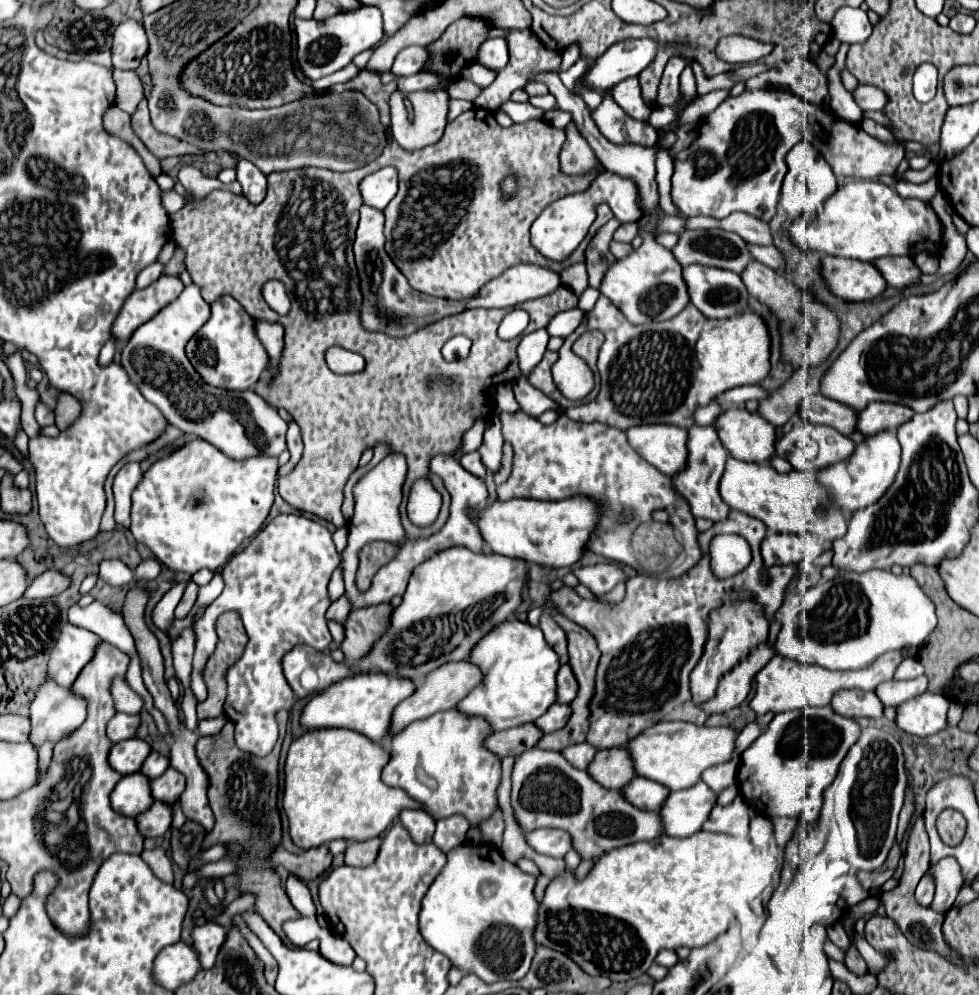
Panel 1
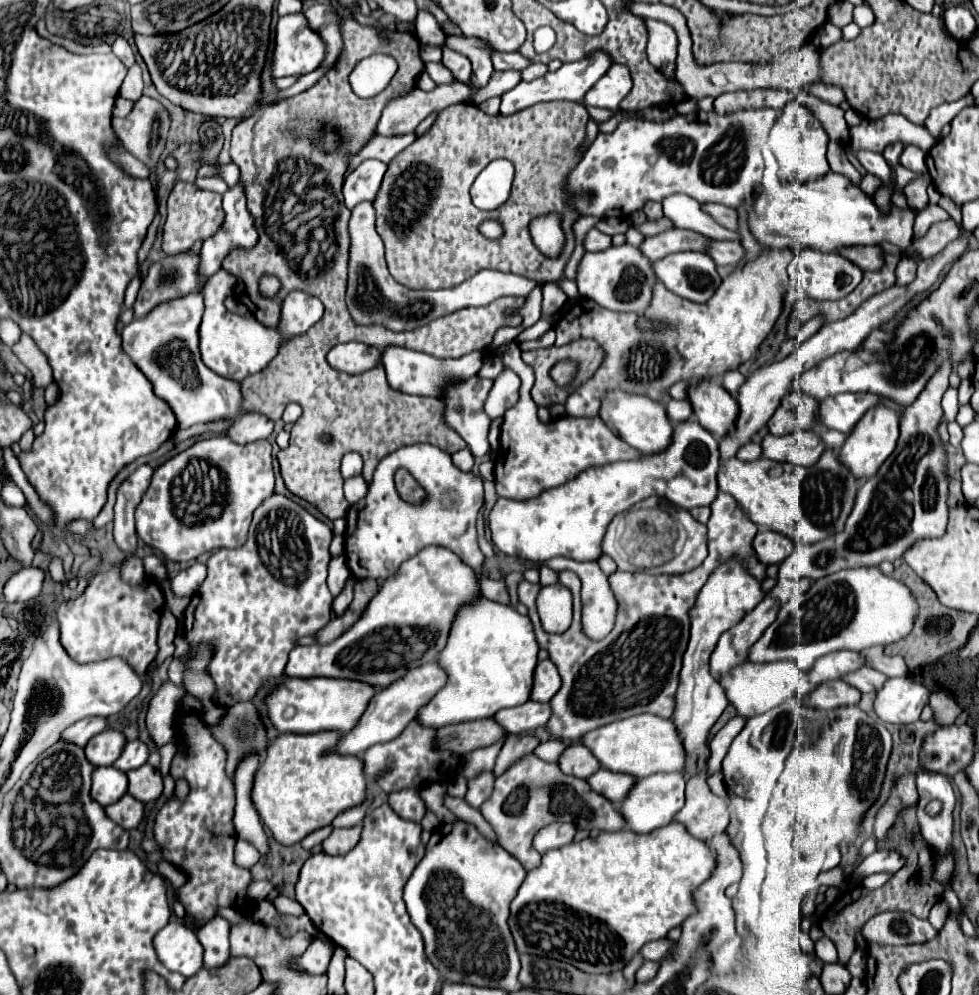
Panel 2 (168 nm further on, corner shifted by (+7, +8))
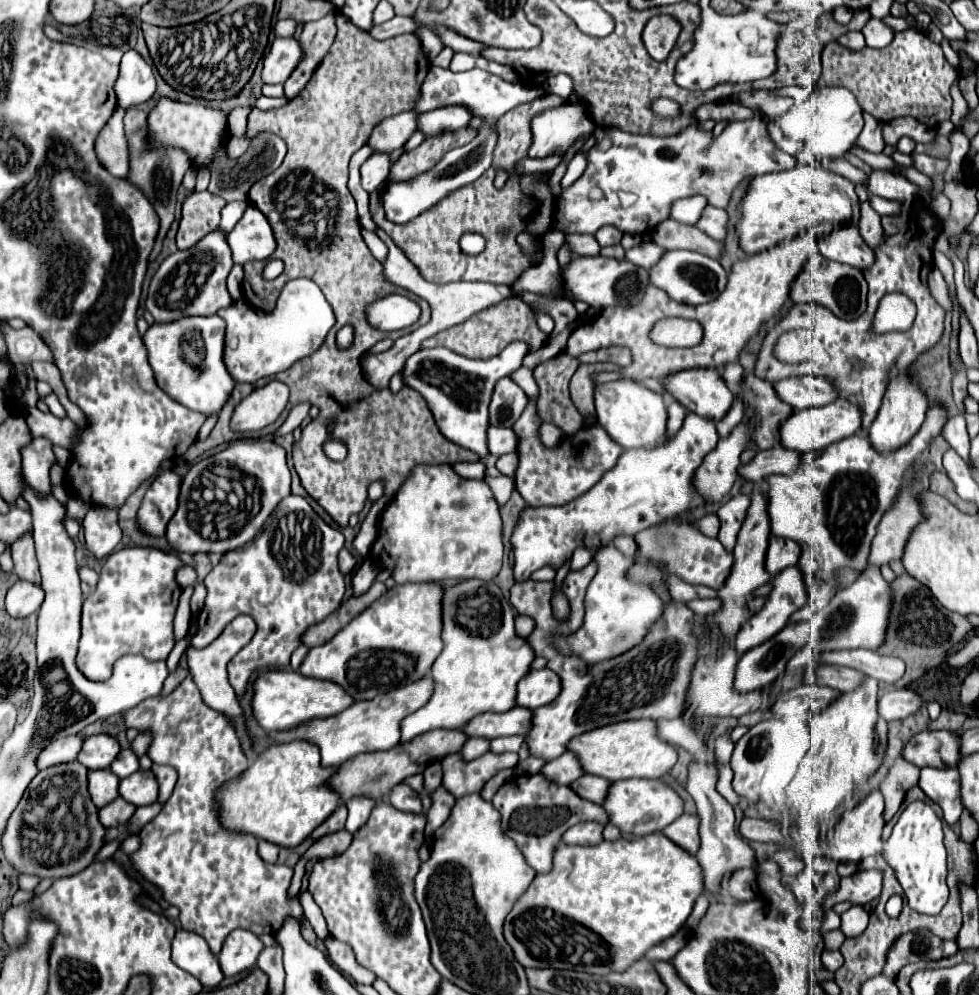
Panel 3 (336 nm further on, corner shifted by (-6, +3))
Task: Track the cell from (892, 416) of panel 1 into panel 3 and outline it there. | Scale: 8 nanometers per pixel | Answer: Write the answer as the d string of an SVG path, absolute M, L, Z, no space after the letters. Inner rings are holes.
M835 399L833 403L829 403L825 407L809 407L803 411L793 411L791 417L787 417L777 429L779 445L783 449L791 449L791 451L799 451L799 453L813 453L813 451L829 447L831 443L837 443L839 439L845 439L845 437L851 437L853 433L857 433L859 421L861 421L859 409L855 409L855 405L851 405L849 401L843 401L843 399Z

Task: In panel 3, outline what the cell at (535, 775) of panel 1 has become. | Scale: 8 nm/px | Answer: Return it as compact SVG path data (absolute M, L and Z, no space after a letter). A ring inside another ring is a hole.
M517 775L509 779L491 799L493 807L503 815L503 831L519 845L527 863L537 873L547 873L553 867L553 849L561 843L561 835L583 821L609 823L601 805L583 801L569 787L545 781L543 775Z

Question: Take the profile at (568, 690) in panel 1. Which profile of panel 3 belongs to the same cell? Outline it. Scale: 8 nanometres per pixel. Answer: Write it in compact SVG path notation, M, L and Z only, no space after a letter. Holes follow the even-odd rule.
M549 669L529 671L517 685L515 703L519 707L537 709L539 705L547 705L559 695L559 677Z

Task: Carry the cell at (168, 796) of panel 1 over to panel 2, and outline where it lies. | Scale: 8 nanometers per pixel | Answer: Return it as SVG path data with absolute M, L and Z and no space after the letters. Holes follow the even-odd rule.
M150 764L128 772L128 794L132 794L140 802L154 802L156 798L160 798L162 788L162 774Z

